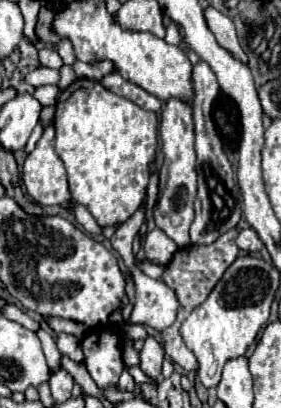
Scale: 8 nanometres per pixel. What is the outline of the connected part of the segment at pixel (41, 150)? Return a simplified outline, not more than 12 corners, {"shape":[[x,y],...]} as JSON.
{"shape":[[53,124],[25,158],[23,182],[41,206],[73,204],[53,150]]}

